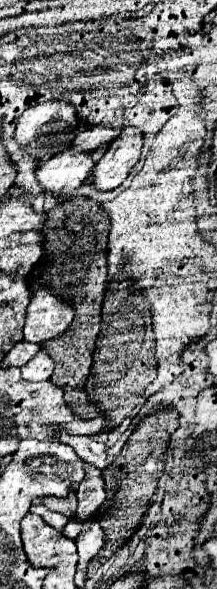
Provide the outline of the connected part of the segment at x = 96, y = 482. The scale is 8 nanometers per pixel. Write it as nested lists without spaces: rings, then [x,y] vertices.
[[[84,463],[86,467],[86,477],[78,483],[76,487],[76,497],[78,497],[78,509],[76,517],[80,521],[88,519],[102,503],[104,503],[104,481],[102,481],[102,471],[96,469],[90,463]]]

